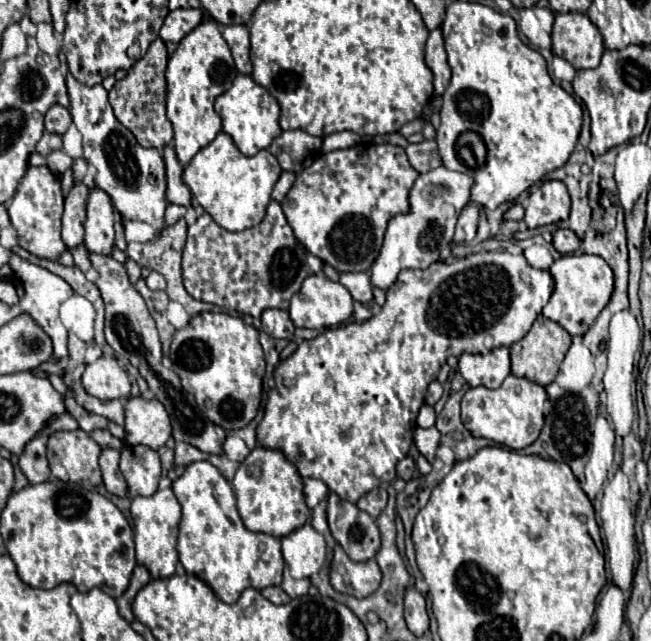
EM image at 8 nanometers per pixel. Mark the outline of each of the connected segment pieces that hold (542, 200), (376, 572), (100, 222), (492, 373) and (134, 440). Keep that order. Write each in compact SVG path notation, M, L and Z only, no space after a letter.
M544 181L528 197L524 221L530 229L568 219L570 195L562 181Z
M336 547L330 569L330 583L336 591L354 597L368 597L380 587L380 579L382 571L374 559L354 563L340 547Z
M90 187L86 223L84 223L84 245L90 253L112 257L114 249L114 209L108 195L96 187Z
M496 347L486 355L472 355L472 353L464 353L458 359L458 371L464 377L464 381L470 387L488 387L488 389L498 389L502 385L502 381L508 377L510 373L510 351L506 347Z
M130 397L126 403L126 443L160 449L172 437L170 417L158 399Z

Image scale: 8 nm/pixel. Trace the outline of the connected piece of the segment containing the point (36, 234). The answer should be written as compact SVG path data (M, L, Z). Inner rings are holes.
M46 165L28 167L8 205L8 215L10 215L12 227L16 229L18 245L40 259L56 261L68 249L64 247L64 241L60 235L62 213L64 213L64 195L62 195L62 185L58 181L58 175L52 173Z

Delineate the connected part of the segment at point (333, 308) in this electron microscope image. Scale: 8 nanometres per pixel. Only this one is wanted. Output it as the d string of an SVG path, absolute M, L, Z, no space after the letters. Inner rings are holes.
M316 273L304 279L302 289L290 301L290 319L296 327L322 329L348 321L352 315L352 297L326 275Z

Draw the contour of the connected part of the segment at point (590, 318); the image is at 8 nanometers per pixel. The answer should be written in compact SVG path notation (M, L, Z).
M562 255L552 263L550 273L556 287L548 305L542 309L542 315L562 325L570 335L584 335L610 301L614 289L612 269L598 255Z

